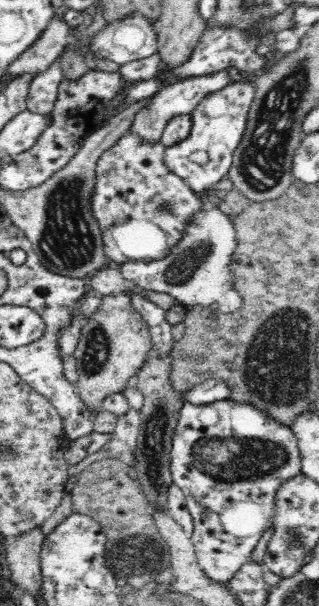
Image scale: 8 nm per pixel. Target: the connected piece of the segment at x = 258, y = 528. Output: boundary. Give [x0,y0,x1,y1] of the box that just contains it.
[171,398,302,585]

